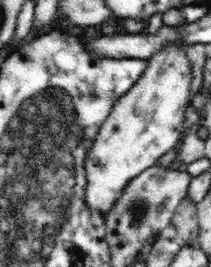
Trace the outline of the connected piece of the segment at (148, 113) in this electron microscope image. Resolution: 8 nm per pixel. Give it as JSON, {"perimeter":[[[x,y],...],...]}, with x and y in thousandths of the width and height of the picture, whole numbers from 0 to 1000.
{"perimeter":[[[806,161],[720,199],[645,307],[583,352],[474,472],[436,554],[403,592],[408,727],[417,783],[455,783],[474,809],[555,753],[592,689],[749,592],[815,562],[853,524],[872,427],[900,375],[910,240],[882,213],[882,169]]]}

